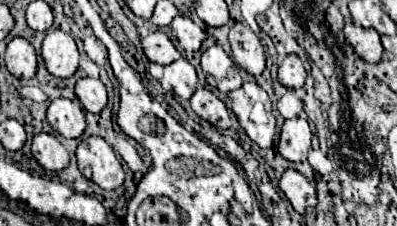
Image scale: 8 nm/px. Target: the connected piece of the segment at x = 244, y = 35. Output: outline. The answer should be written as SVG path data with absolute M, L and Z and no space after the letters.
M236 23L230 29L230 47L232 47L232 57L238 67L248 71L250 75L258 77L264 67L266 67L266 57L264 57L264 47L258 39L258 35L244 23Z

